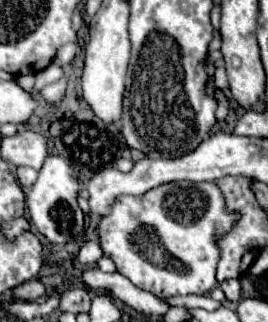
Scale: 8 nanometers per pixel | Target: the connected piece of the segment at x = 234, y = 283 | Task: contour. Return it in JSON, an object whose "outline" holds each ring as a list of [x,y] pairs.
{"outline":[[[226,279],[220,289],[226,293],[226,299],[228,301],[240,301],[240,281],[238,279]]]}

